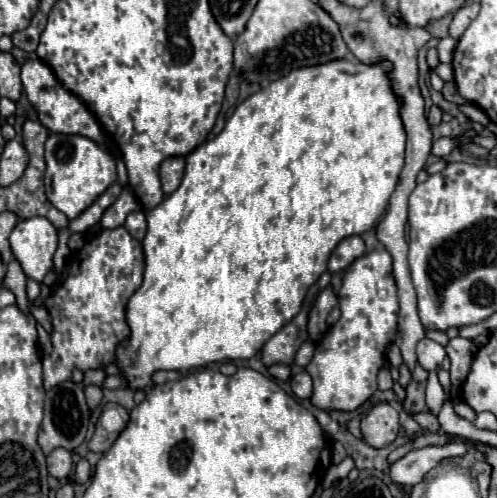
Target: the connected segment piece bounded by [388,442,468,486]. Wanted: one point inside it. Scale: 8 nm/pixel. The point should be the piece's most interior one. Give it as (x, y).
(410, 469)

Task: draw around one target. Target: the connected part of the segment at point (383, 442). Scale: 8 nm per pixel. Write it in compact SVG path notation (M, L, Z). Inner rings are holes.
M380 402L362 418L360 430L366 444L370 444L372 448L384 448L398 436L398 412L388 402Z

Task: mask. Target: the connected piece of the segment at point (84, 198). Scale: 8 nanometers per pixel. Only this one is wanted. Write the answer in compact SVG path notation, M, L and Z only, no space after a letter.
M50 132L46 140L46 196L48 200L74 220L82 214L108 186L116 182L116 162L108 150L86 136L70 136Z

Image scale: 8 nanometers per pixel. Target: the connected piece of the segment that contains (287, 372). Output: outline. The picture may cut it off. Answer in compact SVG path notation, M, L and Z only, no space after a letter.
M274 364L268 368L268 374L277 381L285 381L291 377L291 368L283 364Z

